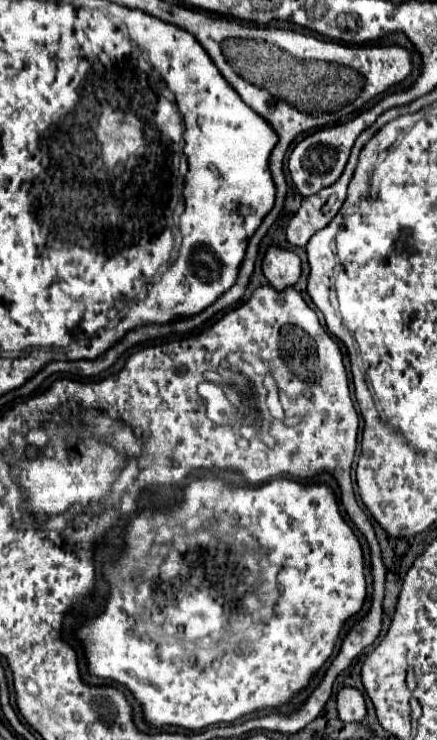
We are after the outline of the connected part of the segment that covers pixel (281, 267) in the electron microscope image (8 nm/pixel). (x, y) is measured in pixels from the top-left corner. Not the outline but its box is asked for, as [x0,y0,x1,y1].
[262,245,300,289]

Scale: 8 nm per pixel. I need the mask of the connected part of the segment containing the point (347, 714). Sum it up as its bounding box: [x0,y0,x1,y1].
[338,687,366,721]

